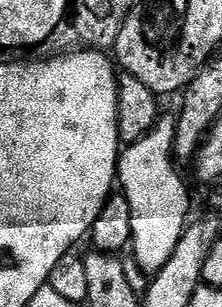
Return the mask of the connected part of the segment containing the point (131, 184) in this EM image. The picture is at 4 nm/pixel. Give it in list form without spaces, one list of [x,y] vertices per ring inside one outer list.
[[[160,116],[150,133],[140,141],[130,142],[119,158],[117,181],[122,196],[129,199],[133,219],[130,248],[135,249],[135,257],[148,275],[160,273],[170,262],[189,224],[187,212],[191,209],[191,197],[187,194],[182,175],[175,170],[176,162],[173,160],[175,123],[174,116]]]

